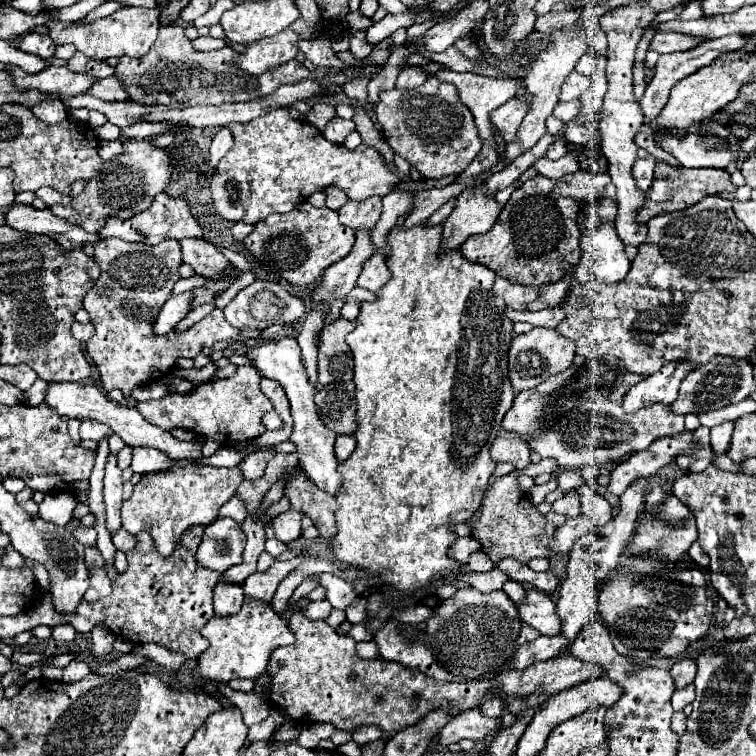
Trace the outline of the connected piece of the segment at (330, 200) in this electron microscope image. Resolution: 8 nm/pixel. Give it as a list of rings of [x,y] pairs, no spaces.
[[[326,187],[326,205],[330,209],[340,209],[346,201],[348,201],[348,195],[344,195],[344,191],[338,191],[338,187]]]

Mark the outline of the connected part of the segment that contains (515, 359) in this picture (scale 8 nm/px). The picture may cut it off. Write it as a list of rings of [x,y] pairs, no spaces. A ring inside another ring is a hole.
[[[534,327],[530,333],[514,335],[510,349],[508,349],[508,377],[516,391],[532,389],[538,383],[544,383],[550,375],[560,373],[572,365],[574,357],[574,343],[562,335],[558,335],[554,329]]]

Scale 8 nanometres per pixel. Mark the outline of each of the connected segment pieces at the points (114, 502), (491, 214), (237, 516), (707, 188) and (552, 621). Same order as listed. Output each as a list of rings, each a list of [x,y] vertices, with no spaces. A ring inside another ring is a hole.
[[[110,455],[106,461],[106,477],[104,477],[104,503],[106,503],[106,527],[110,535],[114,535],[120,523],[120,507],[122,507],[122,471],[116,467],[116,455]]]
[[[486,189],[464,191],[456,199],[454,211],[442,223],[442,249],[458,249],[470,235],[486,233],[494,225],[500,207],[494,201],[494,195],[486,197]]]
[[[236,495],[232,497],[232,499],[228,499],[228,503],[224,503],[222,507],[220,507],[220,513],[218,513],[220,517],[230,517],[230,519],[234,519],[236,523],[242,523],[246,517],[248,517],[248,513],[246,513],[246,509],[244,509],[244,503],[240,501],[240,499],[236,499]]]
[[[656,165],[654,183],[644,193],[644,207],[640,207],[636,219],[640,219],[640,223],[648,223],[652,217],[656,217],[660,213],[670,213],[670,211],[690,207],[690,205],[698,203],[700,199],[704,199],[706,195],[714,195],[714,193],[722,193],[722,191],[728,191],[728,193],[736,191],[736,187],[730,181],[730,175],[724,169],[682,169],[682,171],[676,171],[666,165]]]
[[[538,589],[526,591],[524,601],[518,605],[518,613],[522,623],[534,627],[540,635],[560,633],[560,619],[556,615],[554,603],[544,591],[538,591]]]

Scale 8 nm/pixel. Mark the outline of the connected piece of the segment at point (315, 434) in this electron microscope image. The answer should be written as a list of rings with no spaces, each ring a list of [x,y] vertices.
[[[282,337],[278,341],[260,343],[258,347],[254,347],[254,349],[248,351],[248,357],[252,359],[254,367],[264,377],[278,381],[284,387],[284,391],[286,391],[286,395],[290,399],[290,409],[292,409],[292,419],[294,419],[294,431],[292,431],[290,441],[298,447],[298,453],[296,455],[300,459],[300,465],[302,465],[302,469],[306,471],[306,475],[310,477],[310,481],[318,489],[334,495],[336,489],[342,483],[342,477],[336,471],[338,461],[334,457],[334,439],[336,439],[336,433],[330,431],[330,429],[326,429],[322,425],[322,421],[318,419],[316,405],[314,405],[316,389],[308,385],[308,377],[306,377],[306,371],[304,371],[302,361],[300,361],[300,347],[298,347],[296,339]]]

